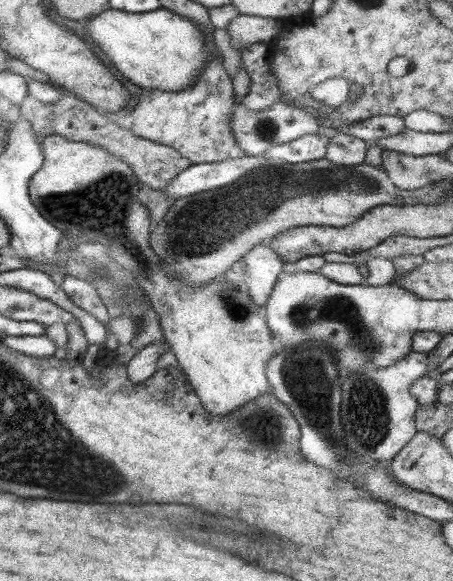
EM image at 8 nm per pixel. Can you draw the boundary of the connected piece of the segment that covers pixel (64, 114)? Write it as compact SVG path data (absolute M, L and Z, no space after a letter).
M61 91L60 100L55 103L40 104L33 99L23 103L21 115L32 125L33 133L43 138L48 135L60 135L69 141L87 142L103 147L115 157L120 157L133 170L135 177L142 185L147 185L153 191L163 191L167 184L187 169L192 163L181 157L173 148L135 137L132 131L111 121L108 116L100 113L94 107L78 99L72 93Z

